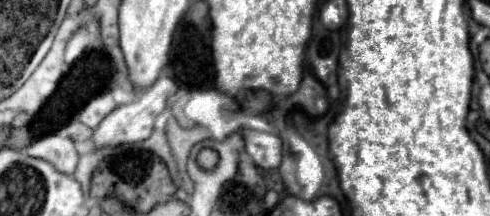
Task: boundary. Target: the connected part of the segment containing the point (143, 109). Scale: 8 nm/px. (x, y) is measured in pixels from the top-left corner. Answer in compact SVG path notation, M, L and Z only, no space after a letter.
M161 77L155 81L155 85L151 85L149 89L145 89L143 97L135 103L129 103L129 105L123 105L123 107L117 107L115 111L111 111L101 123L99 127L95 129L93 133L93 145L95 147L105 147L105 145L121 145L121 143L137 143L137 141L143 141L151 135L153 131L153 125L155 125L155 119L157 115L167 107L167 99L169 95L173 95L177 91L177 85L169 79L169 77Z

